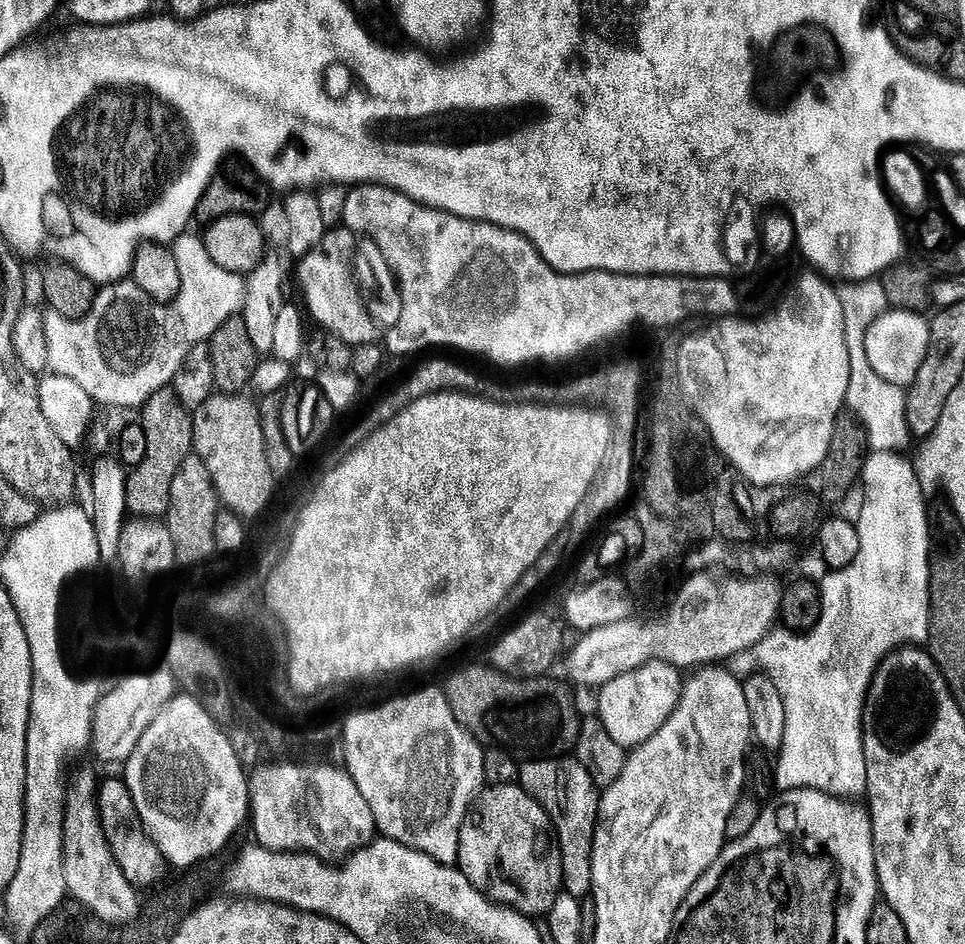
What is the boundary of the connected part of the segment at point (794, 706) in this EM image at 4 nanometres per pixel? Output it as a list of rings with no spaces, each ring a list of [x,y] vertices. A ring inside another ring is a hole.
[[[869,451],[864,458],[864,469],[860,475],[862,489],[864,488],[864,505],[860,508],[860,520],[855,521],[858,530],[858,558],[846,570],[841,572],[829,571],[828,577],[822,583],[824,597],[824,613],[816,629],[807,634],[797,634],[787,630],[776,630],[761,644],[757,644],[754,652],[760,655],[759,671],[769,676],[778,686],[778,694],[782,694],[782,702],[786,702],[786,738],[778,750],[780,761],[776,764],[776,784],[780,792],[793,792],[795,788],[809,788],[819,792],[827,792],[829,796],[841,798],[860,798],[867,793],[868,779],[866,778],[866,754],[864,753],[864,703],[868,700],[868,691],[876,671],[893,653],[907,649],[909,646],[924,646],[928,643],[930,634],[930,558],[934,543],[934,528],[928,525],[928,504],[924,501],[925,485],[916,472],[916,465],[911,459],[907,460],[900,452]]]

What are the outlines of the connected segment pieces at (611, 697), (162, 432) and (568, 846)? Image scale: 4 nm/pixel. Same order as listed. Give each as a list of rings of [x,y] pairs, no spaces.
[[[651,660],[646,666],[630,674],[622,674],[614,678],[614,682],[599,689],[598,718],[606,726],[610,738],[618,742],[618,746],[626,750],[637,748],[639,744],[646,743],[650,737],[658,734],[658,730],[662,730],[662,726],[675,710],[676,703],[680,701],[681,687],[681,669],[675,668],[673,664],[664,664],[661,660]]]
[[[157,393],[140,410],[140,423],[146,431],[146,457],[143,464],[131,471],[127,482],[127,513],[137,519],[161,519],[167,515],[170,504],[170,489],[182,464],[193,453],[193,426],[188,410],[178,402],[174,394]]]
[[[528,758],[520,764],[520,779],[518,781],[521,788],[541,804],[546,810],[546,814],[552,820],[552,827],[556,830],[556,841],[560,843],[562,850],[562,878],[564,879],[564,892],[573,896],[575,900],[587,901],[592,895],[594,886],[594,866],[592,865],[592,855],[594,854],[594,834],[596,833],[596,823],[600,817],[600,797],[601,789],[596,787],[586,766],[582,766],[575,758]]]

